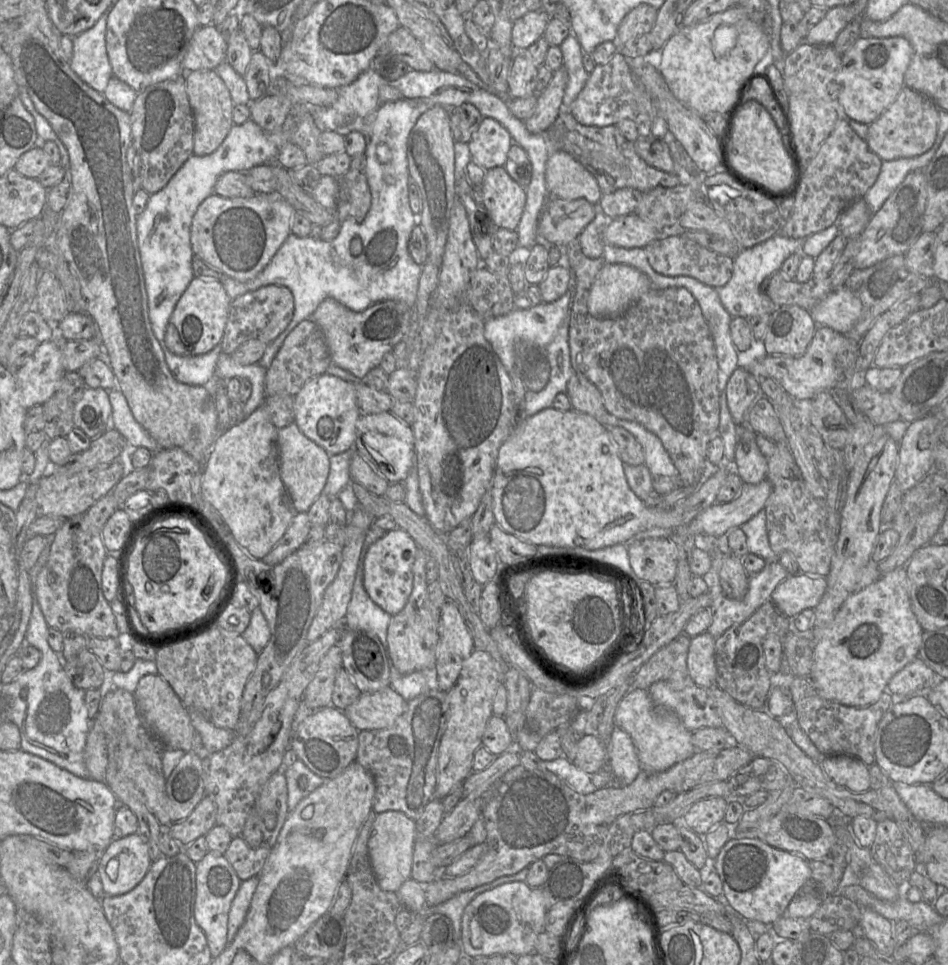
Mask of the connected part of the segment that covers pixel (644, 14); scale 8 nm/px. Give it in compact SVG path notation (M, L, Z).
M648 4L635 7L620 22L616 42L622 46L632 38L650 33L657 15L658 10Z

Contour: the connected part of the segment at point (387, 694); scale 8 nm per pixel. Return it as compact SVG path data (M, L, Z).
M391 686L362 693L343 712L358 731L388 728L407 708L407 702Z

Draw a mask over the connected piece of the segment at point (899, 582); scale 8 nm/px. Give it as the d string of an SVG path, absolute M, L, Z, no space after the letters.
M905 567L881 575L876 581L851 594L834 620L823 629L813 628L813 665L810 678L820 697L851 707L866 707L878 701L890 679L918 657L924 630L911 606Z

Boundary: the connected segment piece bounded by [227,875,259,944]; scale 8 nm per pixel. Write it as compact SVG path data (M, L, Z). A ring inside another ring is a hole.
M259 875L240 883L228 914L227 941L230 944L245 921L253 894L259 884Z

